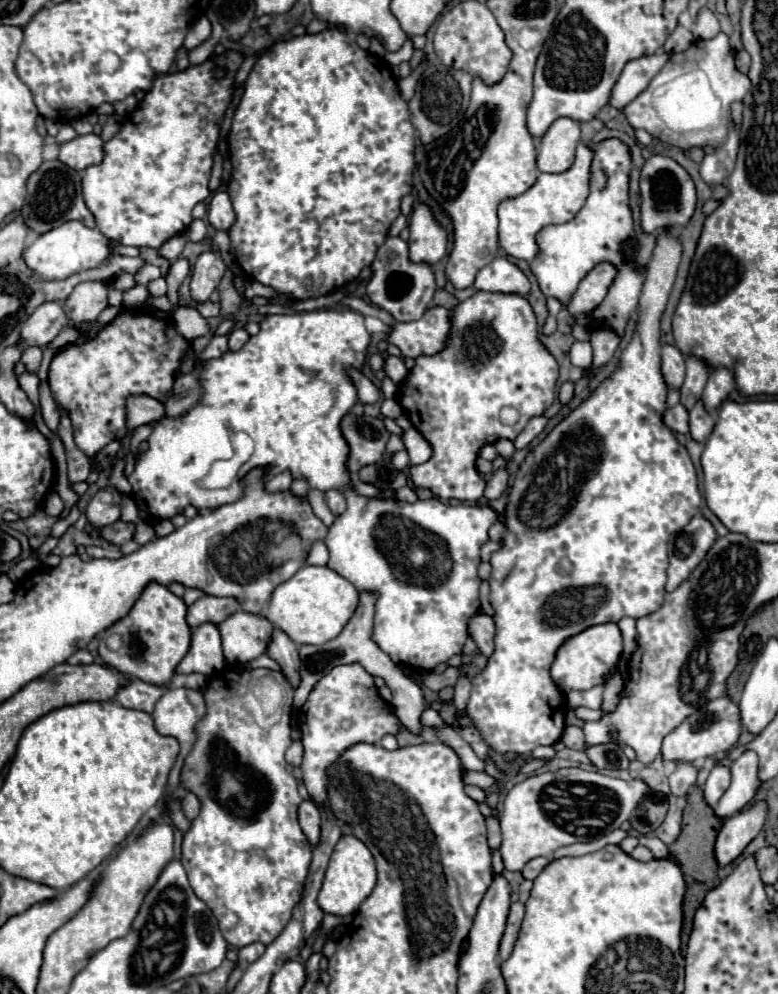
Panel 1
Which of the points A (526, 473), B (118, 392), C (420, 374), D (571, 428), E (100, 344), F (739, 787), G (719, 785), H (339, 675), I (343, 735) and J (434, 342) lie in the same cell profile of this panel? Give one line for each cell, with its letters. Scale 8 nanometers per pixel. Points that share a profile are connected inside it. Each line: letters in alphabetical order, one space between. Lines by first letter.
A D
B E
C
F
G
H I
J

